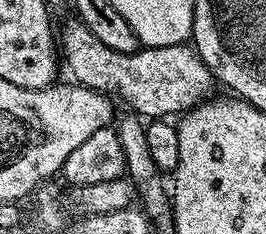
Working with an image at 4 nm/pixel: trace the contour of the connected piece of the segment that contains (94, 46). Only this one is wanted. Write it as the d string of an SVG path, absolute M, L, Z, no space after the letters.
M78 18L71 21L63 28L63 48L61 44L61 56L67 62L67 68L71 71L70 79L82 88L91 88L94 92L102 92L106 95L119 94L120 98L131 108L130 111L137 116L152 120L166 119L170 116L190 112L196 104L202 103L212 95L211 87L216 87L217 81L211 75L211 71L205 66L205 62L199 57L198 52L190 43L177 46L161 46L160 48L140 47L138 52L118 52L109 50L97 34L89 30Z

